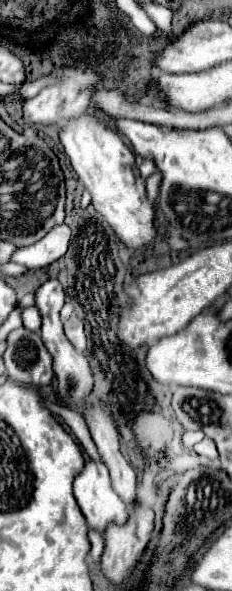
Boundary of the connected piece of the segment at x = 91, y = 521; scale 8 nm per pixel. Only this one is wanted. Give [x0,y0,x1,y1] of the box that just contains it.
[73,460,129,534]

